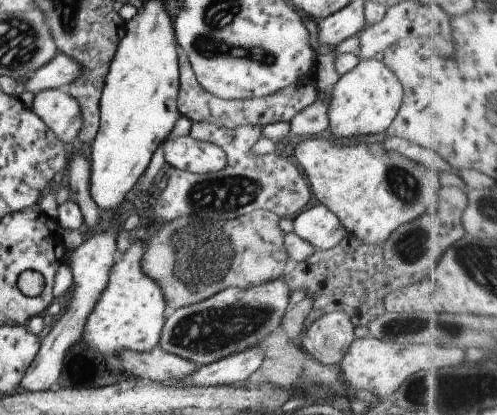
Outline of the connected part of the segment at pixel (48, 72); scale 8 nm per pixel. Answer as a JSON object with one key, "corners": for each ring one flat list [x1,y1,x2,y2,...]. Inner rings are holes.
{"corners":[[58,53,46,67,40,68,24,83,27,91,36,94,47,89,64,89,82,74,81,64,76,59]]}

